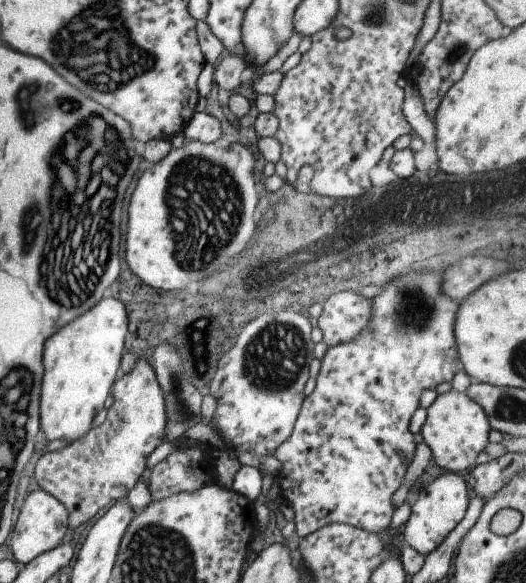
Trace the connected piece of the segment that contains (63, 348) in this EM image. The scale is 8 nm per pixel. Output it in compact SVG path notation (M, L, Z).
M114 297L102 299L94 309L90 309L90 313L84 313L82 317L78 317L76 321L46 339L43 345L44 383L40 399L40 425L50 442L56 439L72 443L83 438L92 429L92 421L96 414L104 409L104 403L118 377L120 361L129 339L126 309L124 304Z

